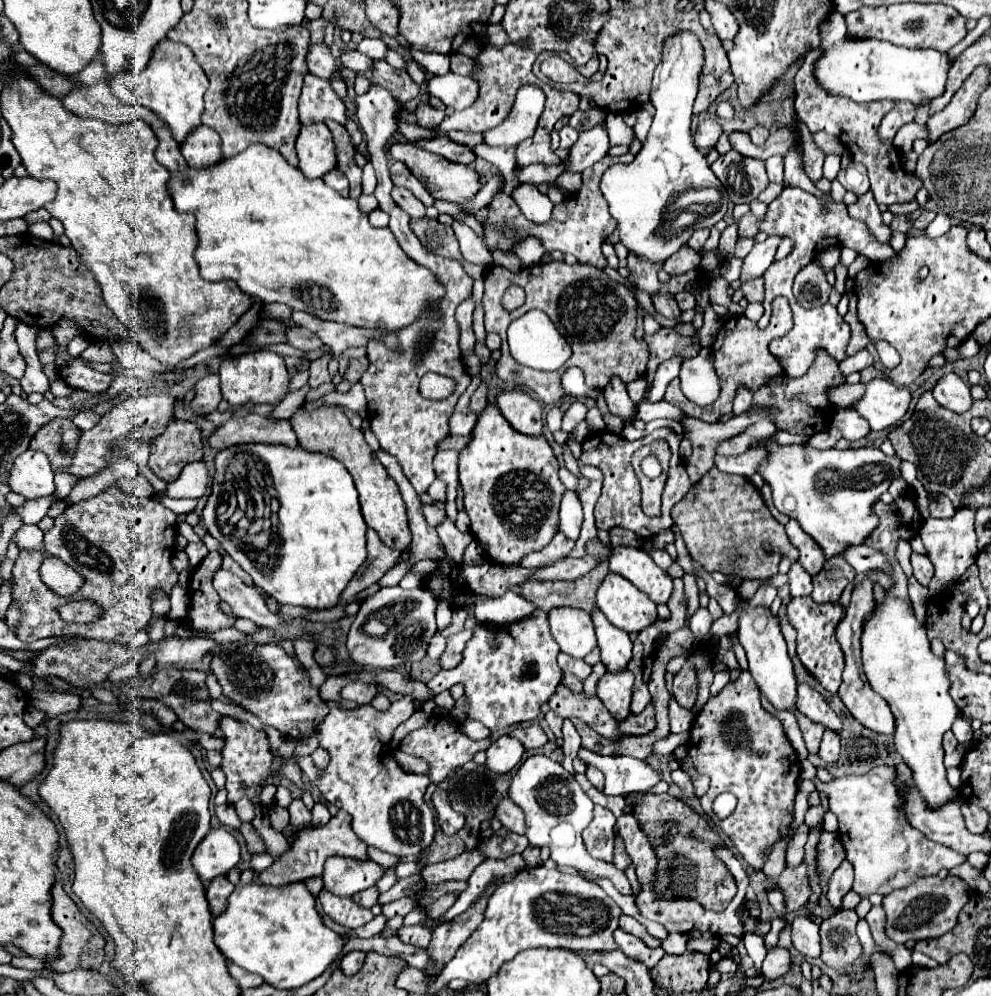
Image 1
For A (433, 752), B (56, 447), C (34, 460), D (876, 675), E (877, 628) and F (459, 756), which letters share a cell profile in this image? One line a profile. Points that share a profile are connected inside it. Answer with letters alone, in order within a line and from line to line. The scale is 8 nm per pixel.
A F
B
C
D E

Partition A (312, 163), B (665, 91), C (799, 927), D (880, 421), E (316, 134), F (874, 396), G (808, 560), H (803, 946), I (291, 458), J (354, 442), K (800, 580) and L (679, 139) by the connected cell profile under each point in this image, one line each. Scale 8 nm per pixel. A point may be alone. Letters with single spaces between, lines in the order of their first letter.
A E
B L
C H
D F
G
I
J
K

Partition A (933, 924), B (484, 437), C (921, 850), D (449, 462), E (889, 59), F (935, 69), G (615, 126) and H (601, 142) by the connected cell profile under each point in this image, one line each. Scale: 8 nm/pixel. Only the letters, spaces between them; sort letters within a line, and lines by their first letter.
A
B
C
D
E F
G
H

